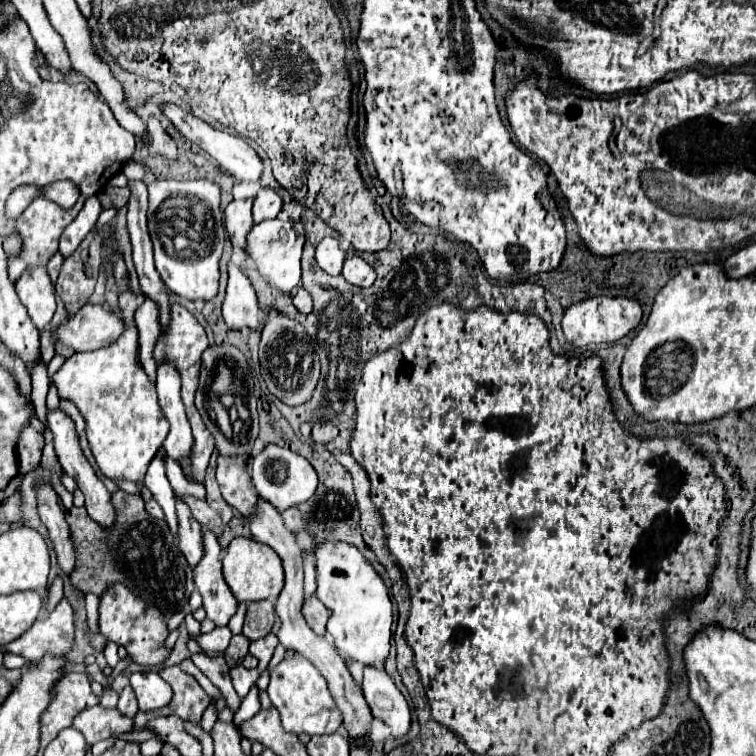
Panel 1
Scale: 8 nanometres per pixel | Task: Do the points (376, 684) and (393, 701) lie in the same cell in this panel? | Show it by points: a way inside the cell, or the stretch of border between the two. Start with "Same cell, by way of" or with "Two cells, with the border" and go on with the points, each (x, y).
Same cell, by way of (387, 690)

